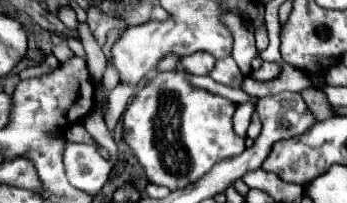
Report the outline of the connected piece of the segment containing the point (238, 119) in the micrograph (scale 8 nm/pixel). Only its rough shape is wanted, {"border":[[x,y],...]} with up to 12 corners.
{"border":[[253,104],[235,110],[233,128],[241,138],[247,136]]}

